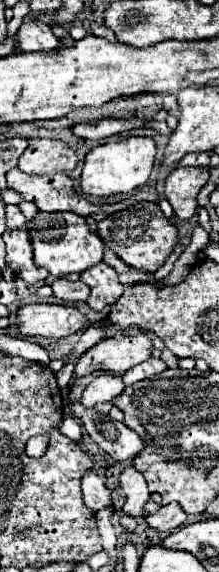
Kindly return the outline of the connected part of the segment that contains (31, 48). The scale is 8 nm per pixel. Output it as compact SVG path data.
M24 22L18 28L18 44L22 52L56 52L64 44L52 34L50 26L44 22Z

